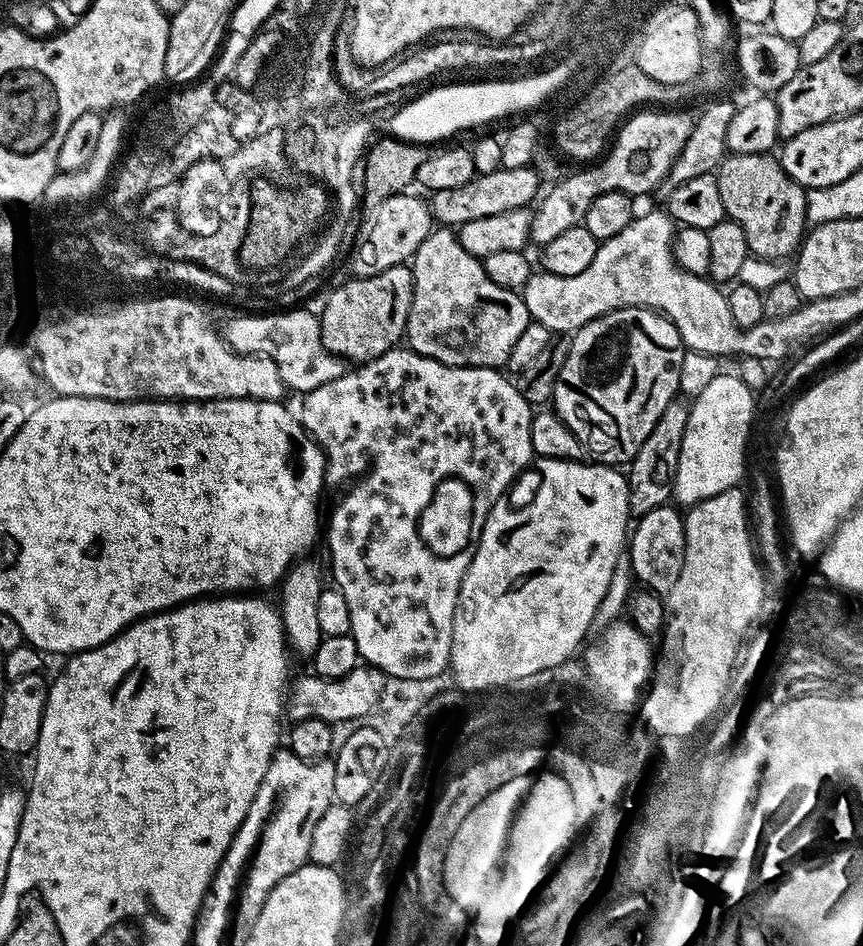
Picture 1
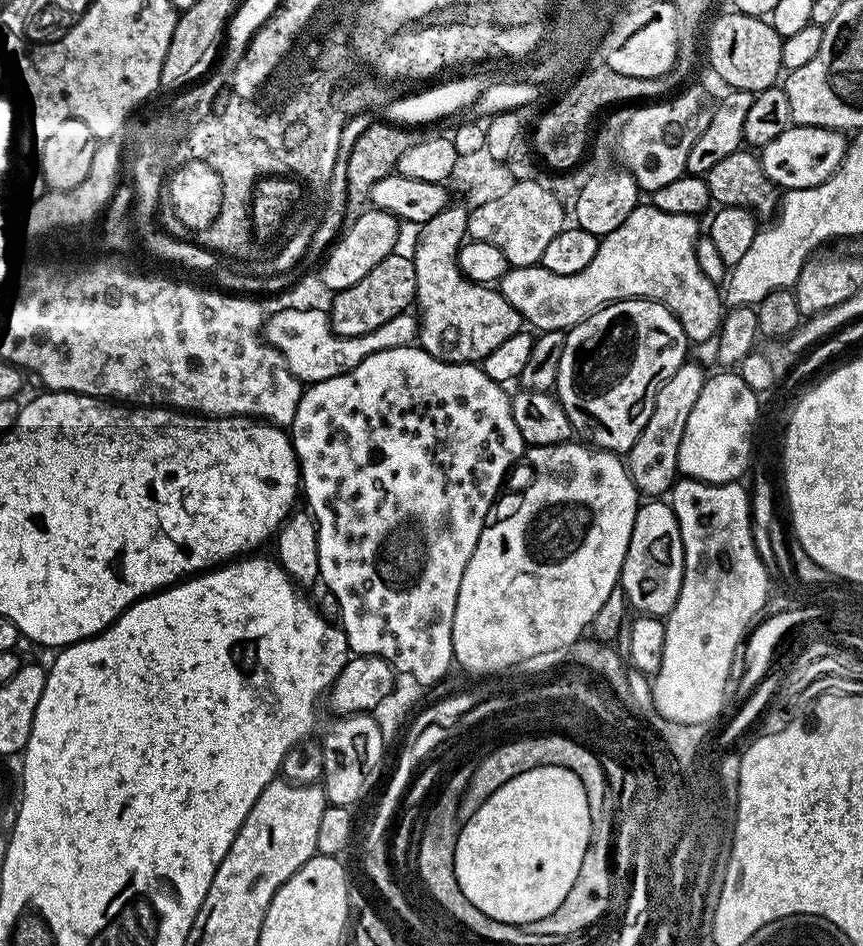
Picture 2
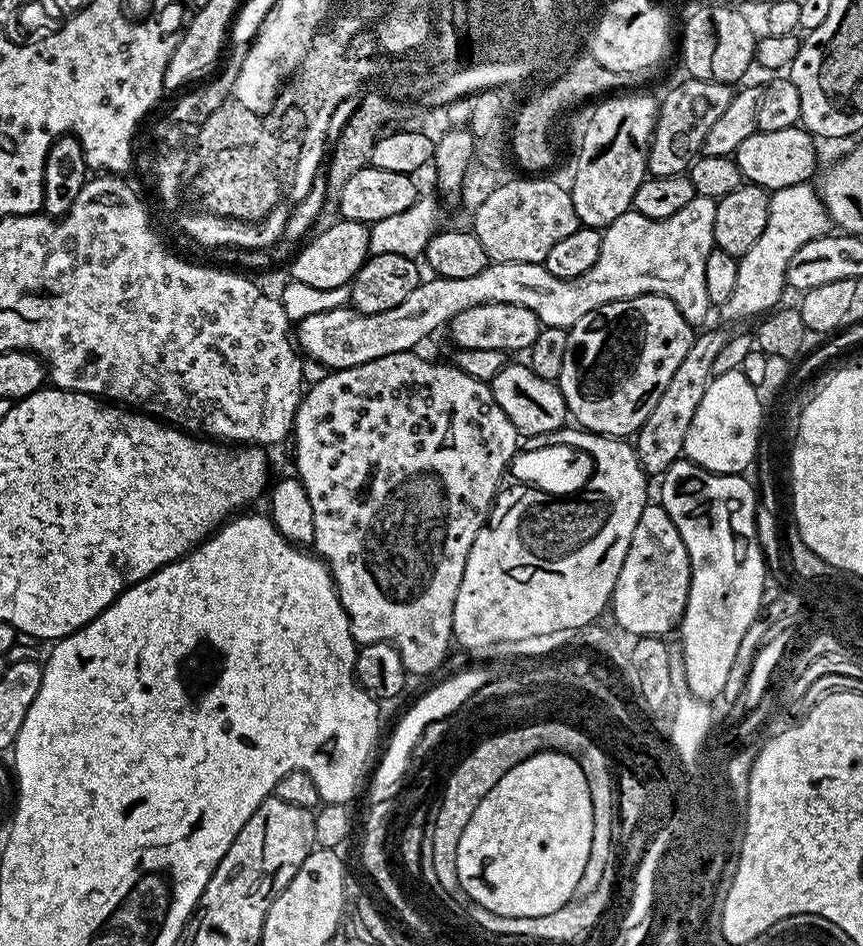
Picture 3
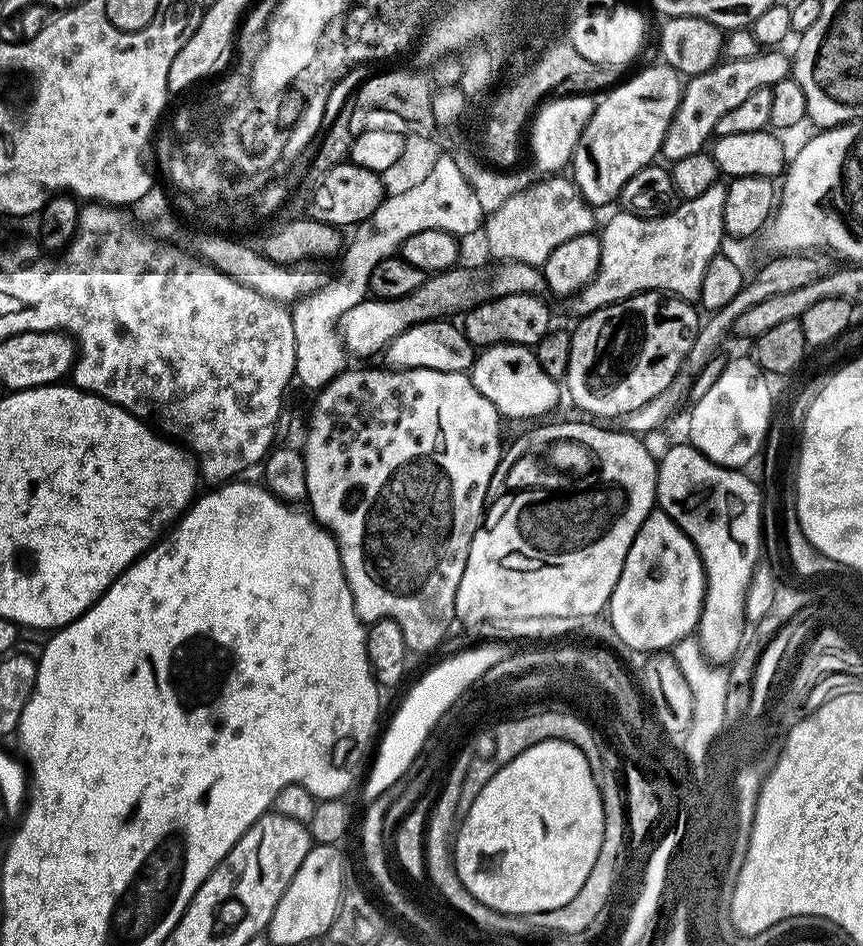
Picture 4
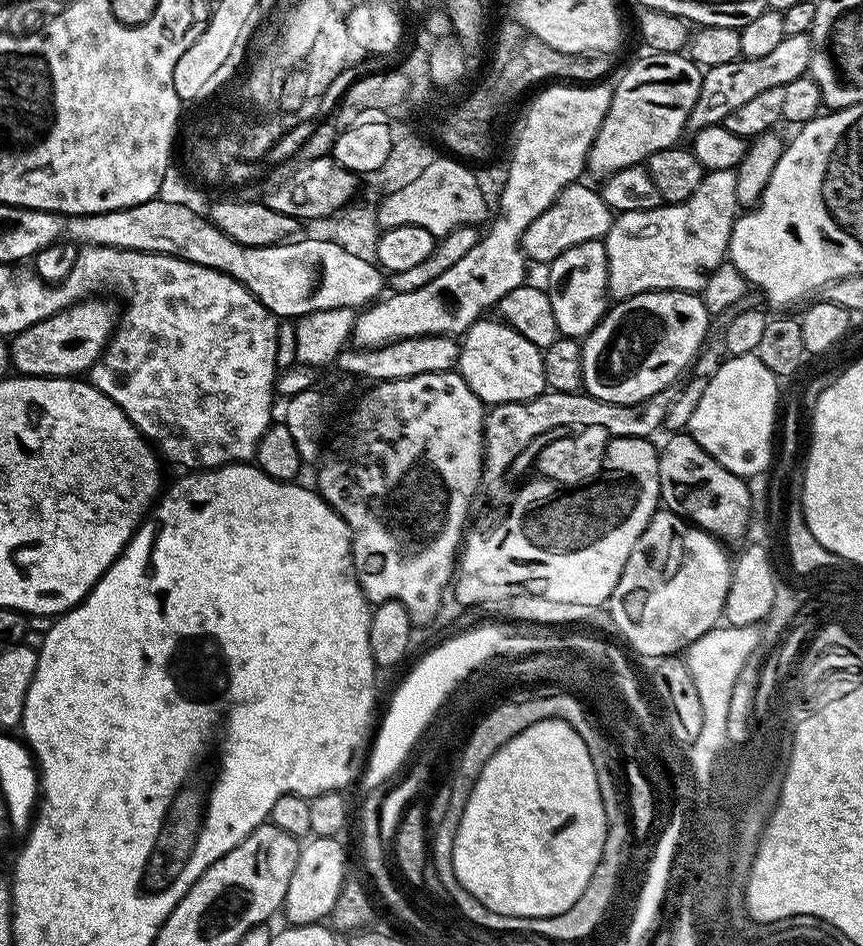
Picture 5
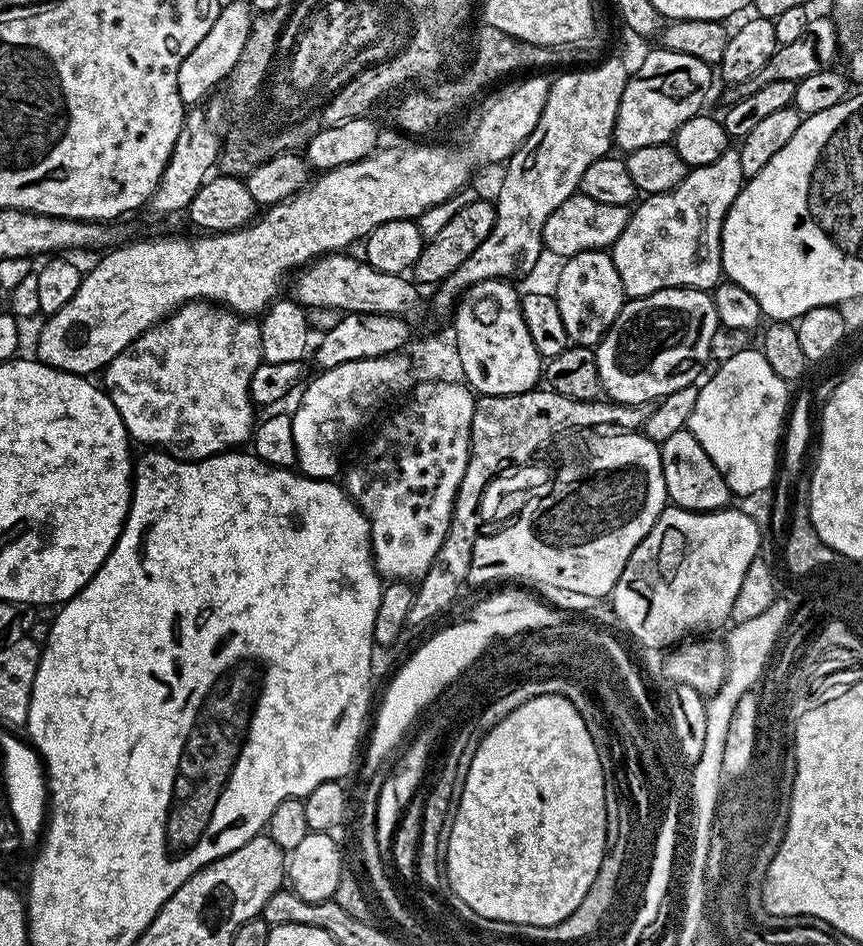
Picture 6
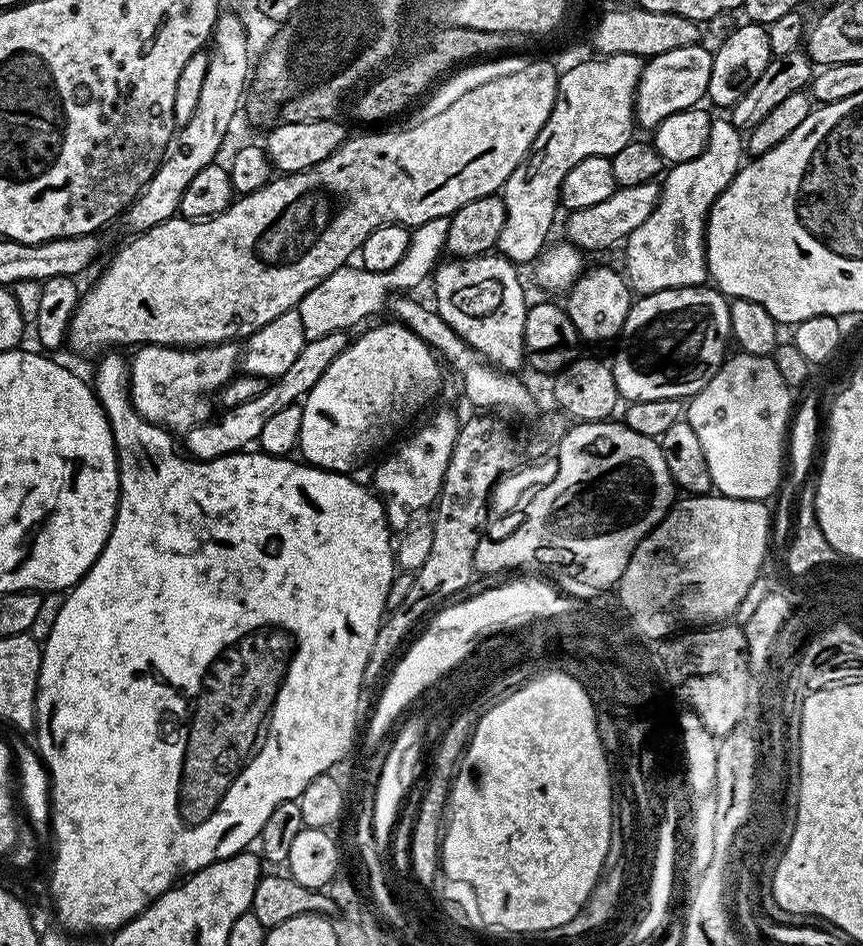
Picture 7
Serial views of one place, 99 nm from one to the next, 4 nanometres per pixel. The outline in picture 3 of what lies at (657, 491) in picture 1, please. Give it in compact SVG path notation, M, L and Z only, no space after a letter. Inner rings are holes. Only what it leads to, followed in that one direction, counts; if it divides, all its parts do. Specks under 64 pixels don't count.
M712 328L701 336L699 333L693 339L690 350L686 350L686 358L682 358L678 370L674 370L674 378L666 382L662 398L658 398L654 410L650 410L650 418L642 422L640 431L634 436L636 457L645 475L658 478L674 461L681 459L686 442L686 430L690 430L690 422L694 422L694 413L702 403L702 394L706 394L706 386L713 377L714 358L718 358L718 350L722 350L722 346L726 346L726 342L730 342L733 335L733 329Z

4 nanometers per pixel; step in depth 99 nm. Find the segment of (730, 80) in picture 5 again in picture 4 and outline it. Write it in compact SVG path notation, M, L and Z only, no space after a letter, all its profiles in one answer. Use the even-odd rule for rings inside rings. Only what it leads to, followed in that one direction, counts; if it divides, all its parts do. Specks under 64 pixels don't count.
M762 50L741 60L725 59L708 72L691 77L684 85L684 96L680 99L680 105L676 107L674 118L666 130L663 159L671 162L705 151L706 145L713 139L718 118L722 118L722 114L734 110L734 106L750 98L754 90L772 89L778 82L789 79L792 60L789 53L787 56L780 51L784 50Z

